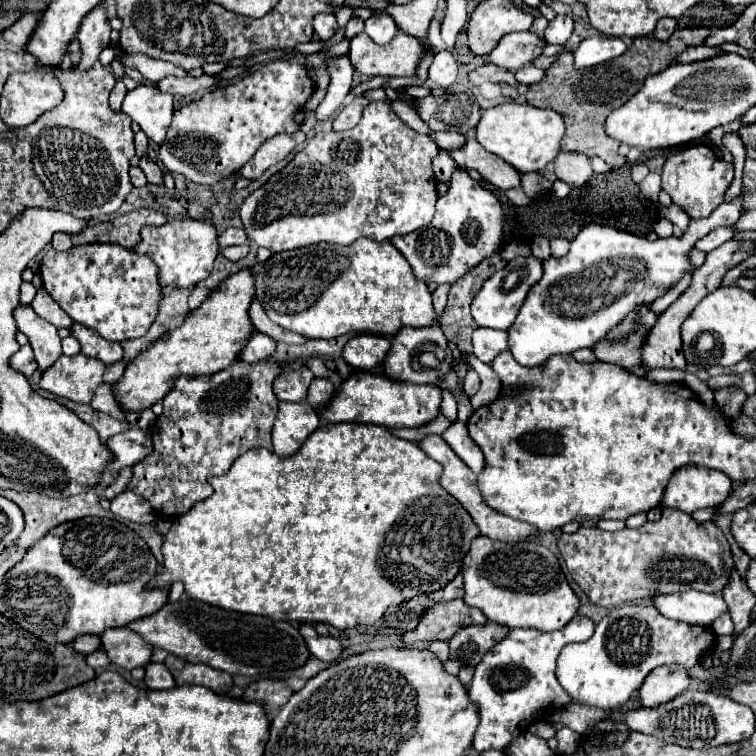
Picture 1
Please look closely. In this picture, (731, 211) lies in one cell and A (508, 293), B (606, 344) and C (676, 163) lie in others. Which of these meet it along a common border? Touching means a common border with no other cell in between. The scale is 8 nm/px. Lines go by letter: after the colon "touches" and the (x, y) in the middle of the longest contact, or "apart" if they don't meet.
A: touches (526, 295)
B: touches (632, 309)
C: touches (710, 214)

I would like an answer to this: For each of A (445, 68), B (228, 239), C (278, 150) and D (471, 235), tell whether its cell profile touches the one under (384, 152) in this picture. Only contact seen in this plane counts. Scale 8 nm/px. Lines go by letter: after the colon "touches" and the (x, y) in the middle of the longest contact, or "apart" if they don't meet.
A: apart
B: touches (246, 235)
C: touches (303, 144)
D: touches (422, 228)

